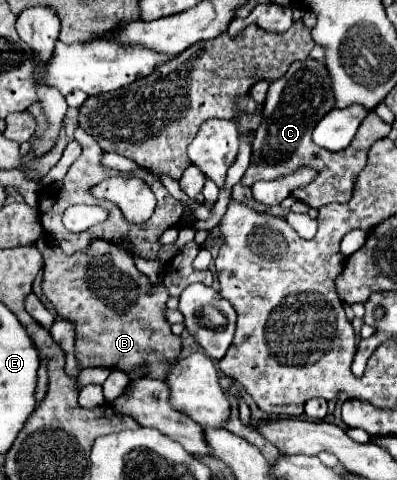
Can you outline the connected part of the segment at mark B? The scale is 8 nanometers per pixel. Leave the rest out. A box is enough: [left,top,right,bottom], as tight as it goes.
[36,231,182,379]

